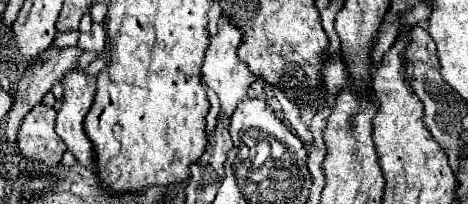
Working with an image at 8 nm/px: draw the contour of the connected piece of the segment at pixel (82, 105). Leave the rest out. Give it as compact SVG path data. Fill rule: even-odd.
M80 69L64 77L64 105L56 117L56 133L66 143L68 151L82 167L96 171L96 151L84 131L84 117L88 115L96 95L96 77L86 77Z

